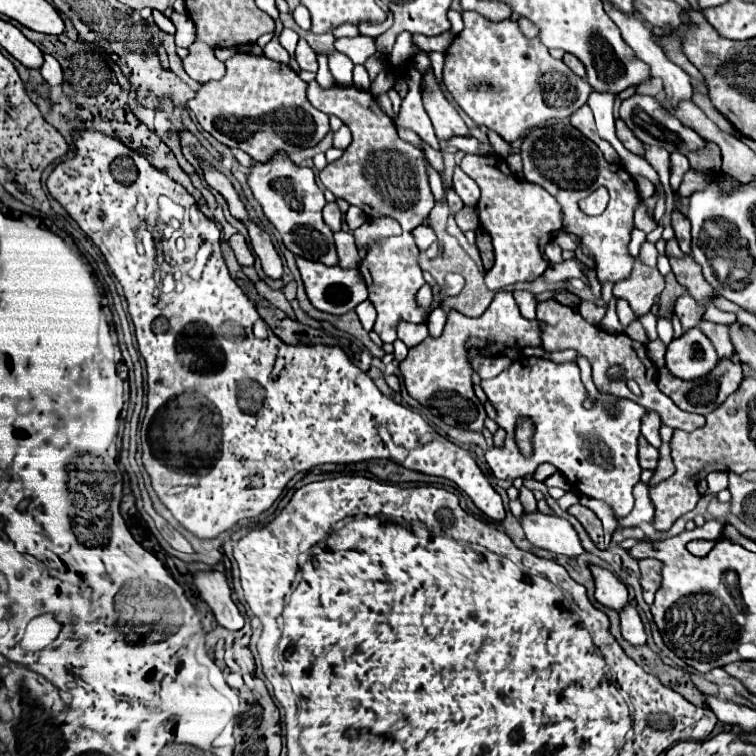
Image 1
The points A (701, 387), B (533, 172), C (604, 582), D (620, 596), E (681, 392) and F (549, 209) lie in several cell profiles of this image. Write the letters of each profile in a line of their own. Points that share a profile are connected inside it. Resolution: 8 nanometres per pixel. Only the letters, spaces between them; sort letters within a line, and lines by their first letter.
A E
B
C D
F

